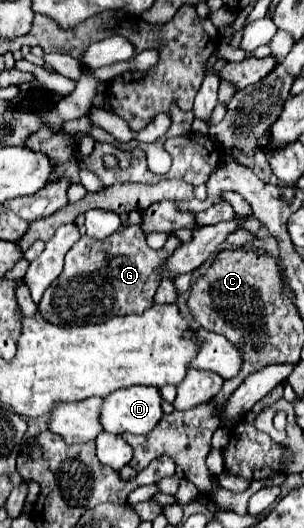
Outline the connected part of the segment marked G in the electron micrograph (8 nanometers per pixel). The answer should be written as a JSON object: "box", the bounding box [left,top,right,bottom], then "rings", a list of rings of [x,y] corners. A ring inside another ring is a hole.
{"box":[40,225,182,325],"rings":[[[126,225],[108,241],[94,241],[86,235],[66,253],[62,275],[52,283],[40,301],[40,315],[52,325],[102,323],[110,317],[144,313],[154,305],[154,293],[160,285],[158,271],[182,241],[170,233],[162,249],[152,249],[142,235],[142,225]]]}

